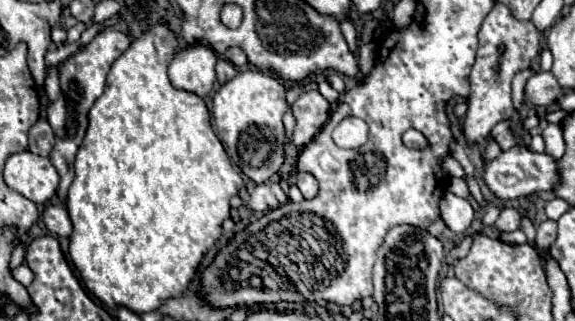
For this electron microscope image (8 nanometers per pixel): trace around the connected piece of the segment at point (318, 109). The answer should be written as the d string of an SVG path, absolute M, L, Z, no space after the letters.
M319 91L303 93L291 107L293 117L297 119L291 141L297 147L305 147L311 139L321 131L325 121L329 119L329 103Z

